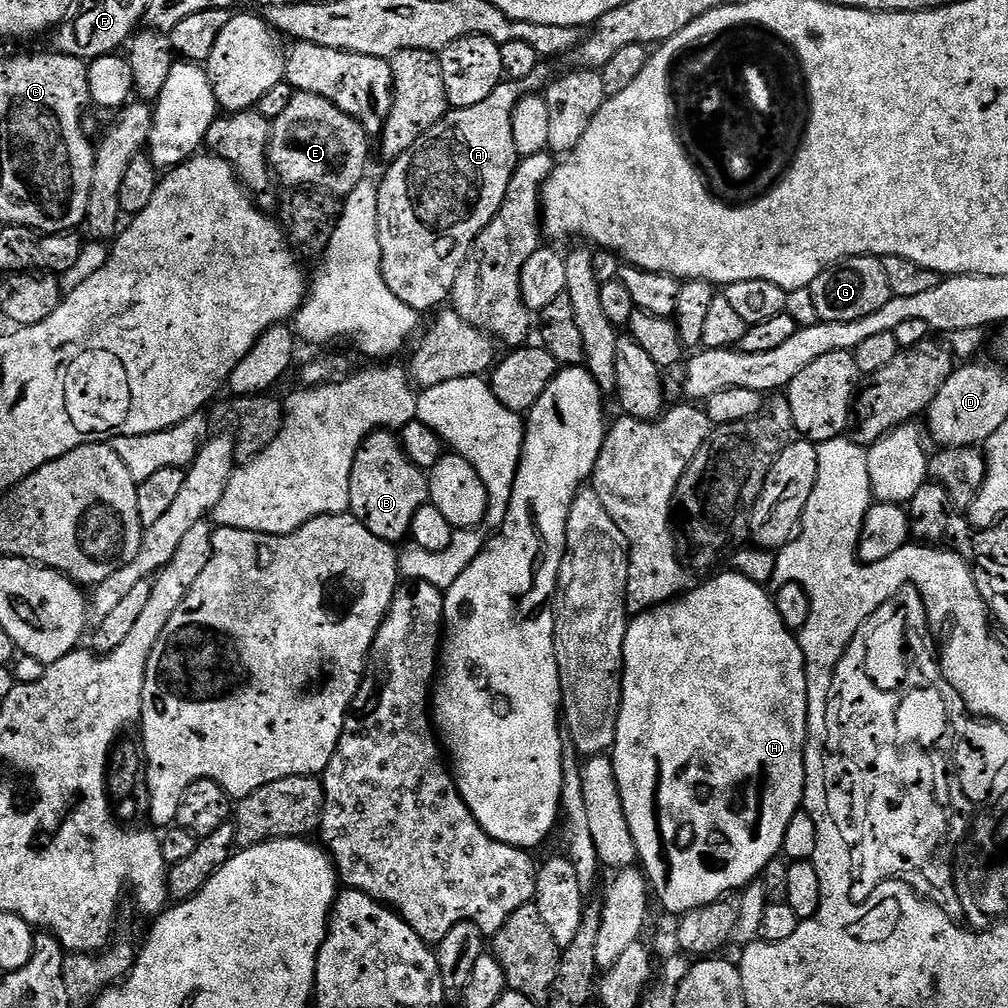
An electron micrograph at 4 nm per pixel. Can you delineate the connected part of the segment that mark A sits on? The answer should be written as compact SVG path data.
M541 62L534 70L534 74L530 74L530 78L525 80L505 79L496 87L494 94L490 94L490 98L485 98L482 102L478 102L478 106L466 106L465 108L452 108L444 115L434 126L430 126L430 130L426 130L426 134L422 134L422 138L418 138L418 142L414 142L414 146L410 146L410 150L406 150L406 154L402 154L397 160L391 161L387 165L388 173L378 180L378 242L382 246L382 272L386 278L386 284L390 286L390 290L394 290L394 294L398 298L402 298L402 302L406 302L406 306L410 306L415 312L427 314L431 308L439 309L440 303L447 301L452 295L452 287L458 278L458 274L462 270L462 266L468 257L468 251L472 248L472 243L478 238L478 234L492 219L498 214L498 210L503 206L506 198L506 190L510 190L510 178L514 178L516 168L520 165L521 156L514 146L514 130L512 129L512 115L514 114L514 106L518 106L518 102L524 96L536 94L541 91L549 83L547 63Z

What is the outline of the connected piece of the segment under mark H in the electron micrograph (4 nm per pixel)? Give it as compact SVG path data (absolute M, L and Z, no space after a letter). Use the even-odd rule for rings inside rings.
M733 570L733 572L724 572L721 576L706 581L705 584L699 584L697 583L691 590L677 596L674 600L668 601L666 604L659 604L658 607L651 608L648 612L641 612L631 617L628 633L624 639L624 685L620 691L620 713L616 723L616 743L610 749L614 774L618 778L618 790L626 814L626 822L630 826L630 834L636 843L636 855L642 865L642 871L648 877L655 899L657 896L660 899L661 906L668 912L676 912L675 914L698 910L702 906L706 906L711 900L720 900L726 895L736 894L747 888L763 873L764 868L771 860L777 859L781 855L780 847L783 844L785 852L783 852L783 855L789 861L794 861L811 859L817 842L814 820L810 818L808 812L802 809L804 802L804 747L808 741L808 691L806 690L806 670L804 669L804 655L800 649L800 641L794 635L793 629L787 628L782 622L773 597L769 593L767 596L764 593L767 591L761 585L755 584L749 576Z

